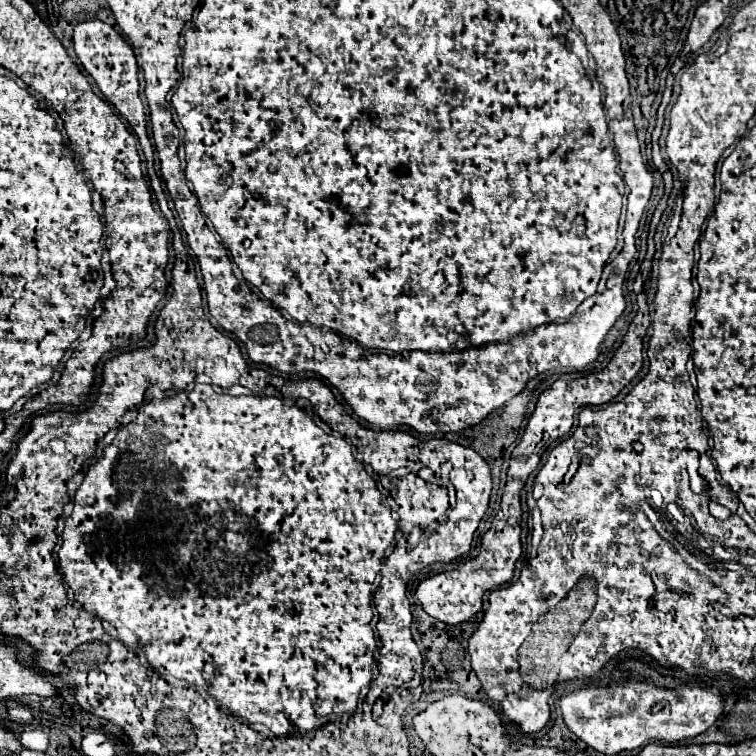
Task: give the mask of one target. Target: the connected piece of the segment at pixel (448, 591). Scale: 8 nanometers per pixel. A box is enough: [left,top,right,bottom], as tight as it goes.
[415,509,521,623]

